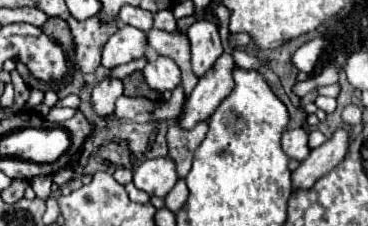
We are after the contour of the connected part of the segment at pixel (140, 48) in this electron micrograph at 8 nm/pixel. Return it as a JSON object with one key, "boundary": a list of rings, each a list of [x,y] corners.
{"boundary":[[[121,25],[119,31],[113,37],[109,37],[109,41],[103,49],[101,65],[107,69],[113,69],[117,65],[125,65],[133,59],[143,57],[145,49],[147,49],[145,33],[131,27],[131,25]]]}

